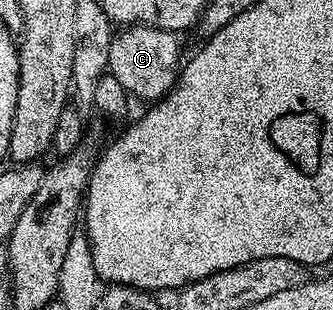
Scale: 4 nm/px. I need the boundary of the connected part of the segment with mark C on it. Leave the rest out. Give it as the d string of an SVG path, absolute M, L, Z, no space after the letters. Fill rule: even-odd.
M137 24L121 29L110 44L107 73L112 74L133 99L141 98L144 104L159 102L170 93L182 69L180 42L176 38L179 37L173 31L153 26Z

